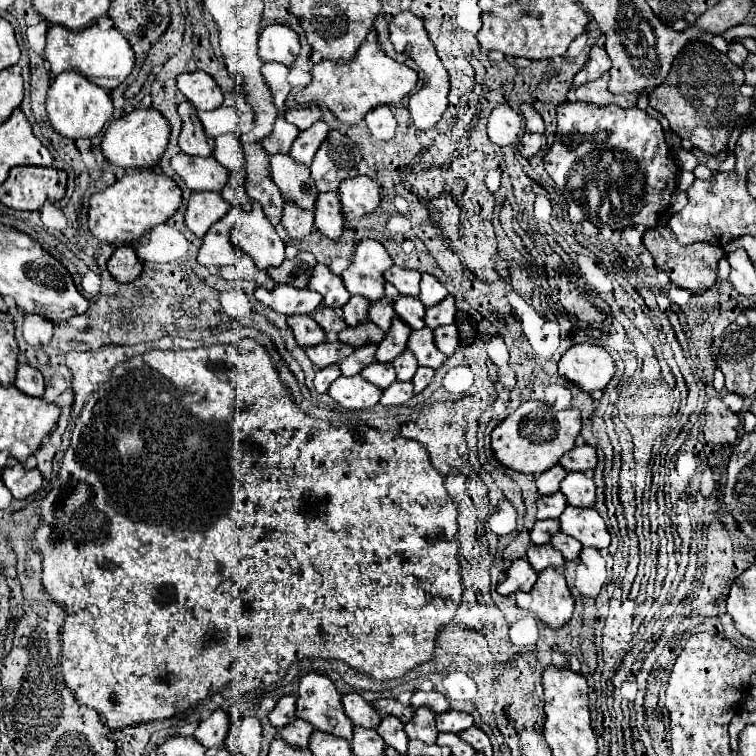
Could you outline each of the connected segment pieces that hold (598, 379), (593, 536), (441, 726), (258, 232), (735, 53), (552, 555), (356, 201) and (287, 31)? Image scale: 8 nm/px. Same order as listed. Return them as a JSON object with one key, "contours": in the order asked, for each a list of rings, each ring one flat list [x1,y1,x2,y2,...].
{"contours":[[[590,343,570,347,558,361,558,375,588,393,604,389,614,377,614,371,616,365,612,355]],[[568,505,560,515,560,531,578,539,584,547,604,549,610,545,610,533,598,511]],[[448,709,440,715,436,715,436,727,438,731,450,731,450,733,460,733,468,727,474,725,474,719,472,715,468,713,462,713,462,711,454,711,454,709]],[[254,201,252,209,244,211,232,227,232,241,248,253,260,269,278,267,284,261,284,241,266,219,258,201]],[[734,41,734,43,728,45,728,59,730,59,734,65,742,65,746,57,748,57,748,51,746,51,746,47,744,47,740,41]],[[548,543,548,545,530,545,526,551,526,561,532,565,536,573,546,567,562,567,564,557]],[[358,175,354,179,344,179,340,183,338,197,340,197,342,213,344,213,346,221,358,219,366,213,372,213,380,203,378,187,366,175]],[[268,25,262,29,258,39,258,55,264,63,278,61,292,65,300,53,298,35,288,25]]]}

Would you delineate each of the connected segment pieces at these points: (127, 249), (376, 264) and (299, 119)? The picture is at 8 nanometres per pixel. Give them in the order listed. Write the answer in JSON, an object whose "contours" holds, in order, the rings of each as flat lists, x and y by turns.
{"contours":[[[130,245,118,247,106,265,110,275,116,277,116,281,120,283,130,283,142,273,142,263]],[[362,239,356,245,350,267,344,269,342,279,350,295,362,295,378,301,384,295,384,271,394,265,384,245,376,239]],[[310,105,310,107,300,107,300,109,290,109,286,111,286,121,296,125,298,129,308,129,316,119,320,119,320,109,316,105]]]}

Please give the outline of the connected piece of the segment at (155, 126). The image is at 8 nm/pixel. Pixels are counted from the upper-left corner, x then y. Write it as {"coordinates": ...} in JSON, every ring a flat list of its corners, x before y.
{"coordinates":[[134,109,128,115,112,121,102,137,102,153,106,161,122,169,152,169,158,165,162,153,166,151,170,137,170,123,156,109]]}

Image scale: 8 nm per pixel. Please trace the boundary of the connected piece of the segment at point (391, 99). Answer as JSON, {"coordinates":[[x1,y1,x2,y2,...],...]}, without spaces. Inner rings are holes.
{"coordinates":[[364,41,350,61,320,61,312,69,312,81,296,95,298,105,318,103,328,107,340,123,356,125,368,111,380,105,400,103,418,83,418,73,404,63,396,63,376,43]]}

